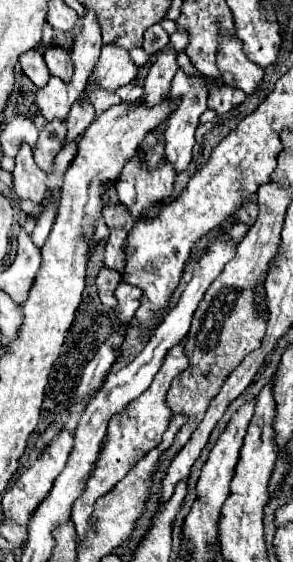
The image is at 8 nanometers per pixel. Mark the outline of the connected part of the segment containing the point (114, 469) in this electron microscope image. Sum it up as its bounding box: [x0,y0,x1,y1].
[71,338,189,536]

